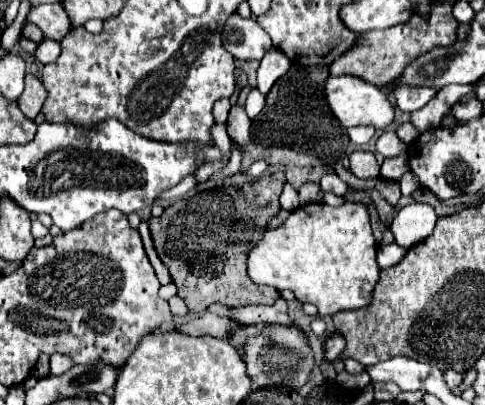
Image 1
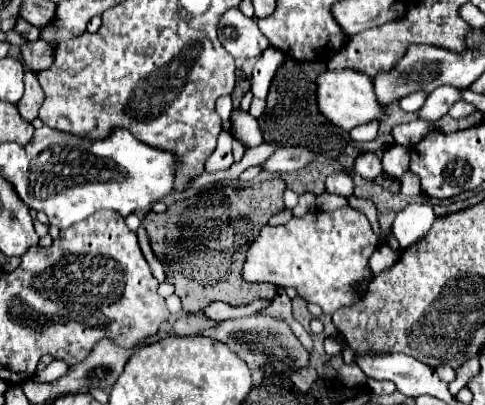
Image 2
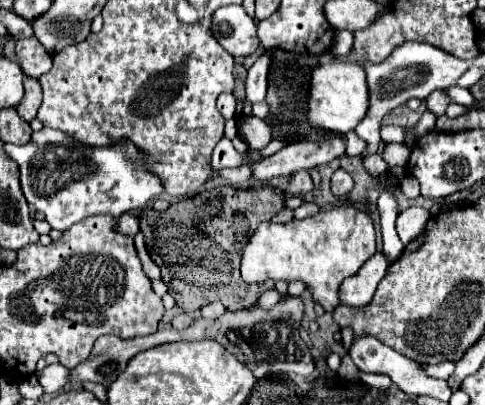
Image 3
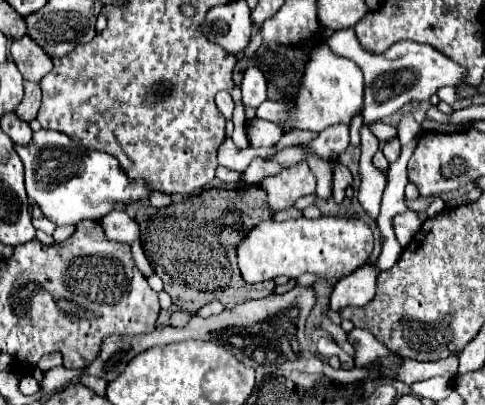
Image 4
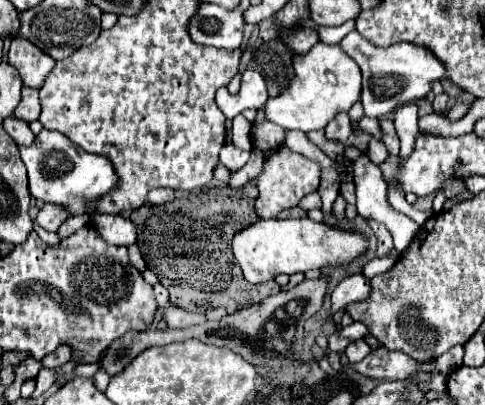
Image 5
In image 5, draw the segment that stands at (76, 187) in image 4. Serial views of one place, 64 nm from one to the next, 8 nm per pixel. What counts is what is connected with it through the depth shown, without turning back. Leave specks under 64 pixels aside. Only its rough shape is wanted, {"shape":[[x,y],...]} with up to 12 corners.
{"shape":[[56,130],[20,148],[30,196],[92,216],[118,176]]}

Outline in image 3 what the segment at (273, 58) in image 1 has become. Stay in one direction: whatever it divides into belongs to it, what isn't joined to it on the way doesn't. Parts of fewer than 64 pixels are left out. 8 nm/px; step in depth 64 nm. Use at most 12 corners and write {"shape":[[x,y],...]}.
{"shape":[[270,54],[247,71],[246,99],[262,102],[268,89]]}

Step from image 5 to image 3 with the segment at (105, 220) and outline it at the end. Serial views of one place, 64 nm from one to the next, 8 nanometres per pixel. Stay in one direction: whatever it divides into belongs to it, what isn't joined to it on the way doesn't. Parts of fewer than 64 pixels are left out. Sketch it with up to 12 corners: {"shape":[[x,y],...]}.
{"shape":[[132,214],[118,218],[116,230],[120,234],[136,236],[140,222]]}

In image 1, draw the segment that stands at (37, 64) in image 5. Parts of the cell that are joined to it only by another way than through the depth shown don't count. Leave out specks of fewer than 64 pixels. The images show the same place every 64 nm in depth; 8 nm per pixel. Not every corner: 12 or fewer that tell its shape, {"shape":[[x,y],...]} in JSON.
{"shape":[[60,42],[38,44],[36,60],[50,64],[60,56]]}

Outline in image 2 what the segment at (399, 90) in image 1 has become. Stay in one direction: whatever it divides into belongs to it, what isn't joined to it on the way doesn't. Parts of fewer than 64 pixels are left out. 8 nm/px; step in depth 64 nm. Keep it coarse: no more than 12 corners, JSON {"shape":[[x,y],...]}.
{"shape":[[420,90],[400,98],[404,112],[418,112],[428,92]]}

